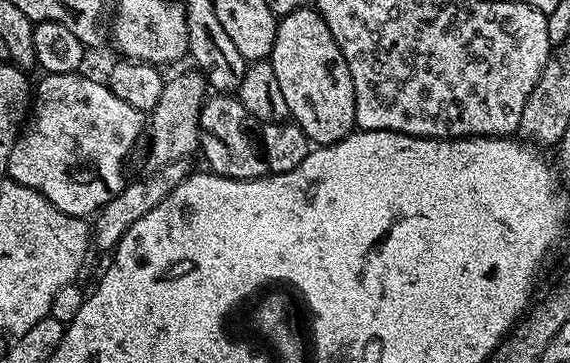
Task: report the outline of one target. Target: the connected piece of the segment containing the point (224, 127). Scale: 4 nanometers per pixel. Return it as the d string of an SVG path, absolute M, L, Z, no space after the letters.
M215 93L207 97L202 108L202 126L204 134L212 141L207 144L206 150L211 154L209 169L220 175L222 178L235 178L241 182L253 182L256 178L267 177L266 155L260 149L260 134L256 129L256 119L244 108L244 104L238 101L237 97Z

